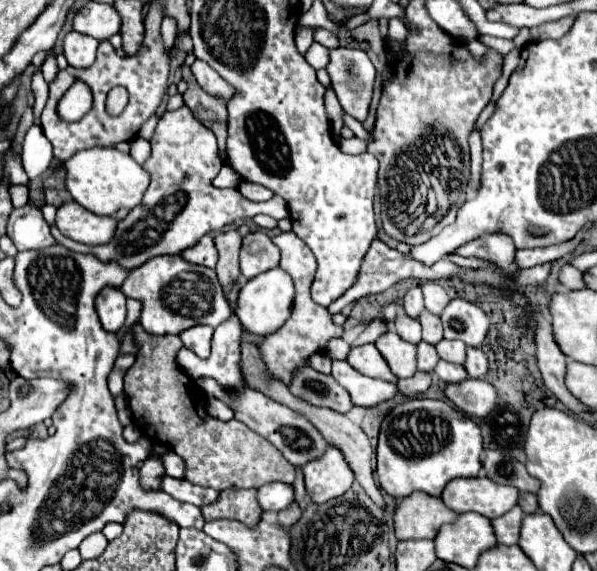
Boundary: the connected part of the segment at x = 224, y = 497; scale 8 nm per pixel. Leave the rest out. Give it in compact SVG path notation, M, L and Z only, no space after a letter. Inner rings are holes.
M225 489L219 491L219 501L203 505L201 513L205 521L235 519L247 527L255 527L261 519L259 501L255 497L257 489Z

